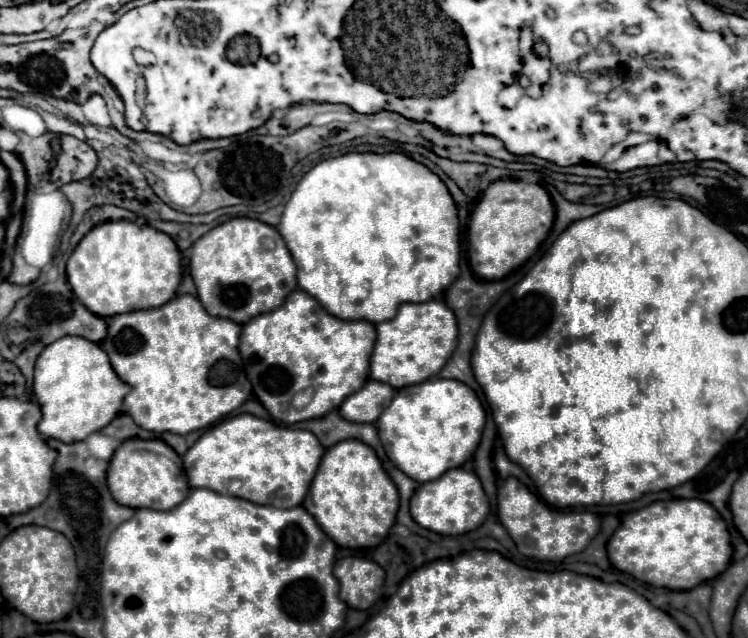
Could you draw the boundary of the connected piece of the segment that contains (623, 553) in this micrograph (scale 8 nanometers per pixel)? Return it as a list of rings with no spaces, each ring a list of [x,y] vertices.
[[[692,500],[654,502],[628,514],[608,540],[610,564],[646,584],[668,590],[692,590],[726,570],[732,556],[730,534],[722,516],[708,504]]]

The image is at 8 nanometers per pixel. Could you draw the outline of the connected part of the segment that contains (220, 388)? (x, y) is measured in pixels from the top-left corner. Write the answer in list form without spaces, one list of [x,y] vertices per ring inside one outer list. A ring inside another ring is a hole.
[[[184,294],[172,298],[168,304],[152,310],[134,310],[118,314],[108,322],[108,336],[100,348],[108,354],[118,378],[130,386],[124,398],[124,410],[132,420],[148,432],[188,434],[206,428],[250,398],[252,386],[244,374],[244,364],[238,352],[240,324],[210,316],[196,296]]]

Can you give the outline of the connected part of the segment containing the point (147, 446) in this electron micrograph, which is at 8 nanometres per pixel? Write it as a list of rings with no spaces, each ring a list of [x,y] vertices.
[[[124,440],[108,464],[106,482],[112,498],[116,498],[118,504],[130,508],[170,510],[190,494],[182,458],[162,440]]]

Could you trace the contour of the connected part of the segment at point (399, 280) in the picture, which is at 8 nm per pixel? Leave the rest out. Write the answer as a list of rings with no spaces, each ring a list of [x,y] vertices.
[[[344,154],[338,158],[330,158],[330,160],[322,160],[320,164],[316,164],[296,186],[296,190],[292,192],[284,214],[280,218],[280,224],[276,226],[280,236],[284,238],[294,264],[298,268],[298,286],[312,294],[332,316],[342,318],[342,320],[368,320],[372,324],[378,322],[386,322],[396,314],[396,308],[404,302],[426,302],[436,298],[438,294],[442,294],[460,274],[458,268],[458,258],[460,258],[460,246],[458,246],[458,216],[456,216],[456,206],[452,196],[448,194],[448,188],[444,186],[444,182],[432,174],[430,170],[426,170],[422,164],[414,162],[412,158],[404,156],[404,154]]]

